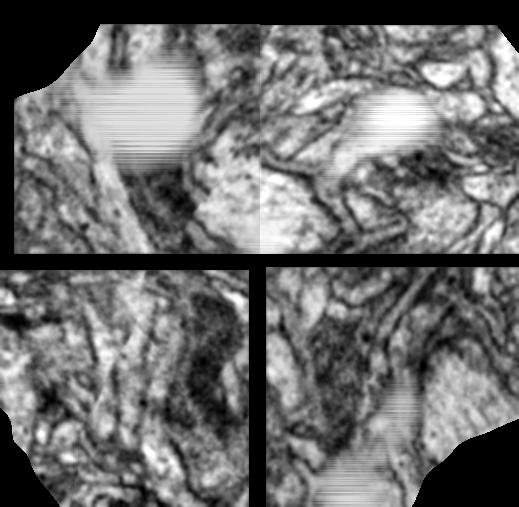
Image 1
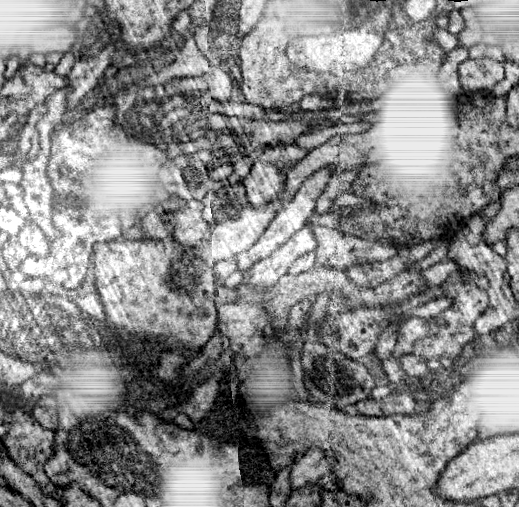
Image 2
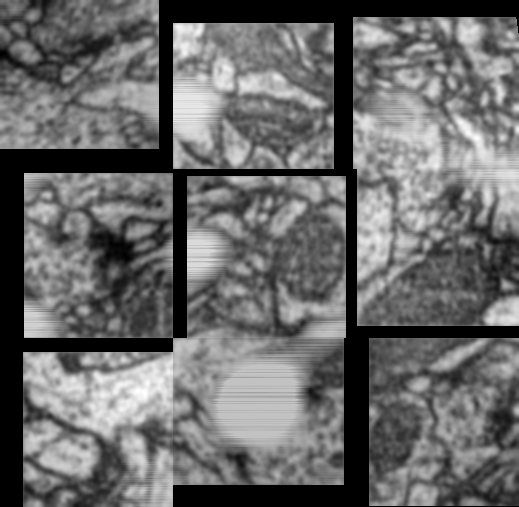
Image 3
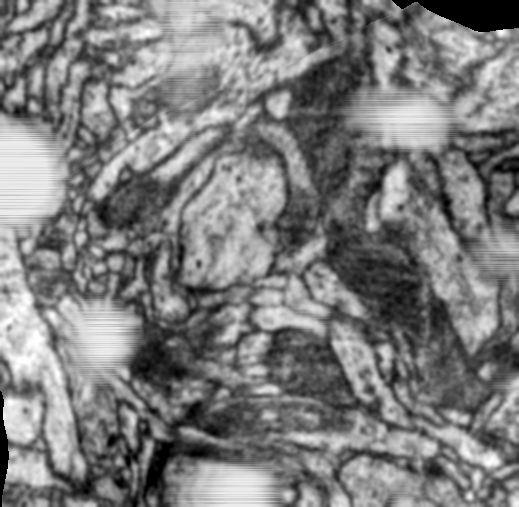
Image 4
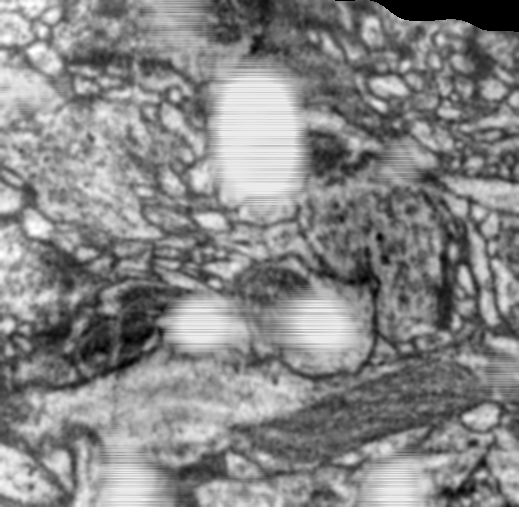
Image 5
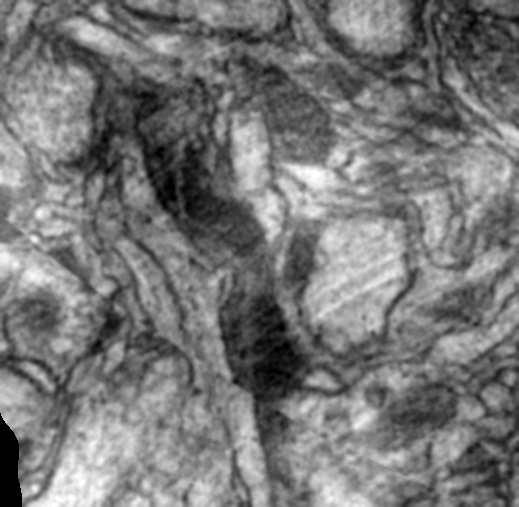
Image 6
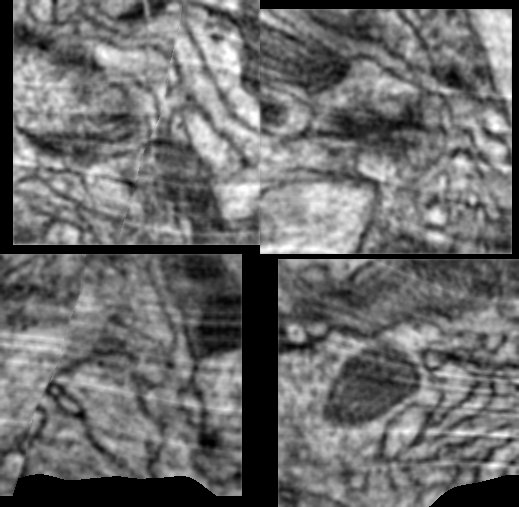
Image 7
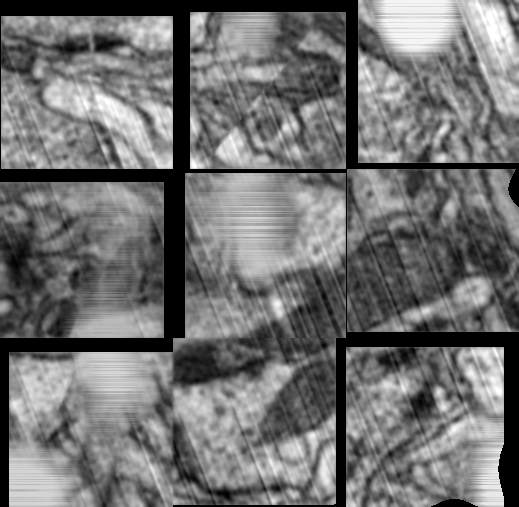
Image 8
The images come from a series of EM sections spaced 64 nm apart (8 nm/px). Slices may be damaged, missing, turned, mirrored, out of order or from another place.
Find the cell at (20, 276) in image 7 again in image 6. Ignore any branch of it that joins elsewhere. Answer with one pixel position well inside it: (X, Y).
(116, 354)

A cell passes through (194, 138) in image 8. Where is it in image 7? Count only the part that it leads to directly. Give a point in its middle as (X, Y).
(222, 41)

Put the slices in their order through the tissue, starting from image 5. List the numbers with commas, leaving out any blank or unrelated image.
5, 3, 8, 2, 7, 4, 6, 1

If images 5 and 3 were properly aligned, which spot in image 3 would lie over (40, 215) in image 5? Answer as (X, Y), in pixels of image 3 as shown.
(60, 207)

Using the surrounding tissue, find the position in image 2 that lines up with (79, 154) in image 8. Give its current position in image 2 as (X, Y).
(350, 207)

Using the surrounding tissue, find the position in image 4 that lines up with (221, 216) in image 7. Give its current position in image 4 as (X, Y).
(329, 235)

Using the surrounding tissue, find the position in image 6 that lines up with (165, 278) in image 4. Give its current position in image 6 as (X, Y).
(437, 223)

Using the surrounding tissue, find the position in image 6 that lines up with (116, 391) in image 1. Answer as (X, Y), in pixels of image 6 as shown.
(138, 240)

